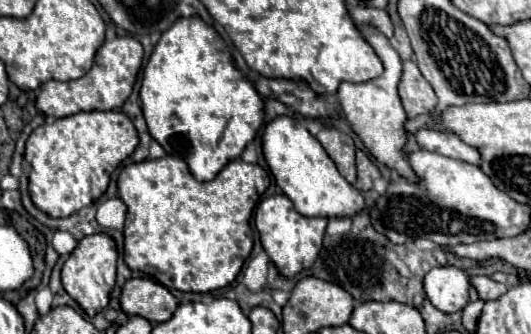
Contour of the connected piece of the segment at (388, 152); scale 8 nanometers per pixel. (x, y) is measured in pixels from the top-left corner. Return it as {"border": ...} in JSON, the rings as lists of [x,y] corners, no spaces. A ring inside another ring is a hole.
{"border":[[[357,25],[359,33],[363,35],[363,39],[375,49],[375,53],[379,55],[385,71],[383,75],[365,81],[365,83],[347,83],[343,81],[337,89],[337,99],[341,103],[341,111],[345,115],[345,119],[349,121],[349,125],[353,127],[353,131],[363,139],[363,143],[369,147],[369,151],[373,153],[373,157],[381,163],[385,163],[391,171],[397,171],[401,177],[409,179],[409,181],[417,181],[415,173],[409,167],[409,161],[403,153],[403,145],[407,141],[407,131],[405,131],[405,109],[401,105],[401,99],[397,95],[397,85],[401,79],[401,59],[397,55],[397,51],[391,47],[389,39],[379,33],[375,27],[371,25]]]}

